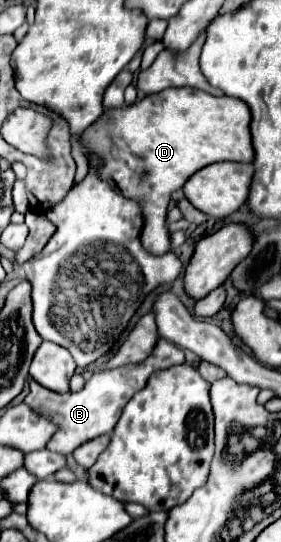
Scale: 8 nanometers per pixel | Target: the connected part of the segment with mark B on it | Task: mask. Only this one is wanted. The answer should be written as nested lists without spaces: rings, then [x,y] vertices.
[[[159,337],[159,341],[155,343],[155,349],[151,351],[151,355],[137,365],[125,365],[113,371],[97,371],[81,391],[73,393],[67,391],[65,395],[61,393],[53,393],[45,387],[41,387],[39,383],[35,383],[33,379],[29,379],[29,387],[31,393],[23,399],[25,405],[29,405],[31,409],[35,409],[39,415],[43,415],[45,419],[49,419],[53,425],[57,425],[57,431],[53,433],[53,437],[47,443],[49,451],[61,453],[61,455],[69,455],[73,453],[79,445],[83,445],[89,439],[95,439],[99,435],[111,433],[115,423],[119,421],[121,409],[125,407],[125,403],[139,391],[145,387],[147,379],[159,371],[159,369],[167,369],[171,365],[179,365],[185,361],[185,355],[179,347],[175,347],[173,343],[169,343],[167,339]]]

